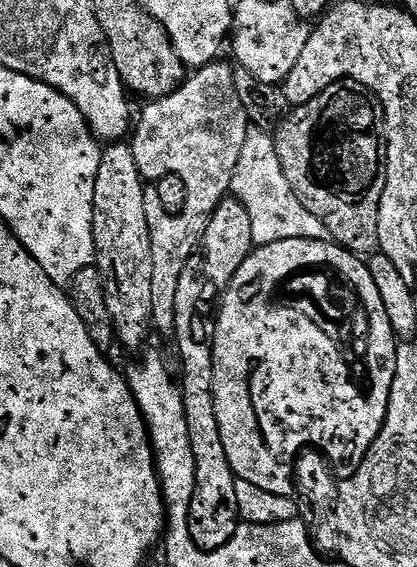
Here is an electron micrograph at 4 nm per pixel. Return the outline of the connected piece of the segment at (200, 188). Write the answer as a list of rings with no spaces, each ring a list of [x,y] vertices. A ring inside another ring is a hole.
[[[212,62],[207,64],[204,68],[196,68],[184,79],[180,84],[179,89],[173,94],[163,96],[159,100],[151,100],[143,108],[143,113],[138,113],[137,123],[133,128],[133,135],[130,137],[129,143],[133,150],[133,158],[137,160],[137,170],[139,175],[143,177],[144,181],[154,182],[165,178],[165,174],[177,174],[177,178],[181,178],[181,182],[185,182],[185,186],[189,190],[189,201],[197,202],[204,208],[205,212],[194,212],[188,210],[178,216],[169,214],[165,210],[165,206],[161,206],[161,198],[157,198],[157,190],[153,186],[144,187],[145,194],[145,222],[149,222],[149,242],[153,246],[153,318],[151,319],[154,331],[167,332],[167,334],[174,333],[175,330],[175,307],[177,306],[177,282],[181,282],[181,270],[185,270],[185,262],[189,262],[189,258],[199,246],[199,240],[203,236],[203,227],[207,224],[209,219],[208,214],[214,212],[216,206],[225,199],[225,194],[230,193],[231,183],[233,182],[233,170],[237,170],[237,158],[241,158],[241,150],[245,146],[245,134],[249,127],[247,115],[245,114],[245,106],[241,106],[241,98],[237,98],[237,86],[233,86],[233,74],[235,68],[230,63],[219,64],[220,62]]]

